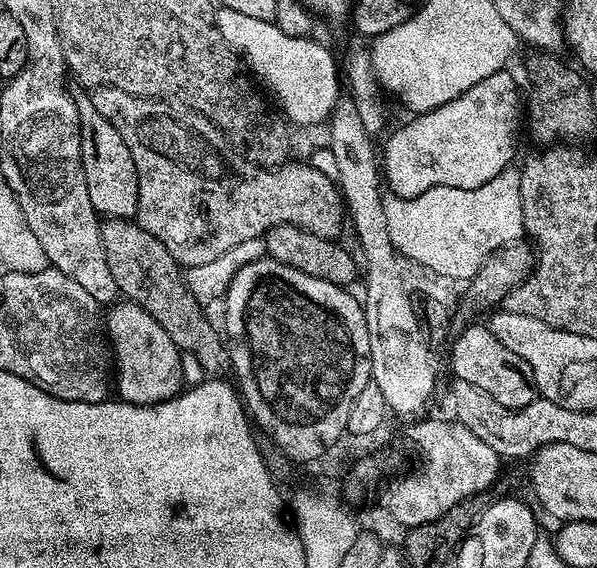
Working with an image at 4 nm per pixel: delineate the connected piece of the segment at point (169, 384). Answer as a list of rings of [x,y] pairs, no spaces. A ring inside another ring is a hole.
[[[126,299],[115,304],[108,313],[108,340],[112,346],[112,361],[116,366],[116,393],[133,405],[155,405],[179,392],[178,372],[183,358],[177,343],[139,305]]]

